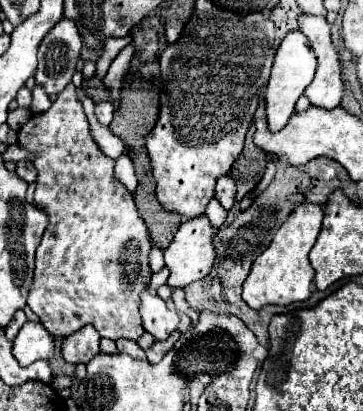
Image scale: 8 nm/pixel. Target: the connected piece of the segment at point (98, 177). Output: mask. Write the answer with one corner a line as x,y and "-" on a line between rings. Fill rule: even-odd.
73,84
65,86
47,112
31,116
29,122
21,126
19,146
37,156
33,160
39,172
35,202
43,206
49,216
49,228
35,256
35,284
27,298
29,308
53,336
65,338
91,324
103,338
137,340
145,332
139,296
147,288
147,278
151,276
151,240
145,222
137,214
133,196
115,176
115,160
107,158
89,134
89,122
85,122
83,104

